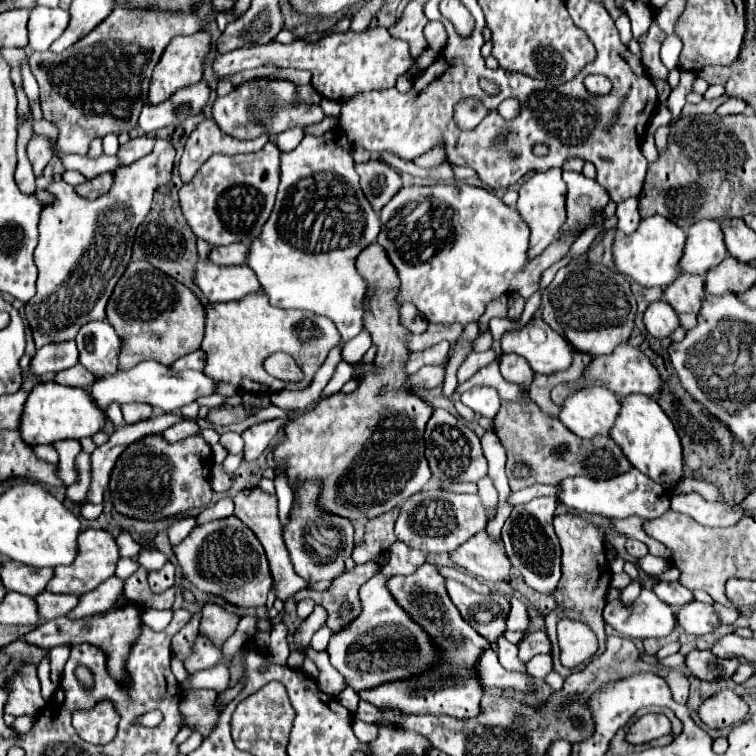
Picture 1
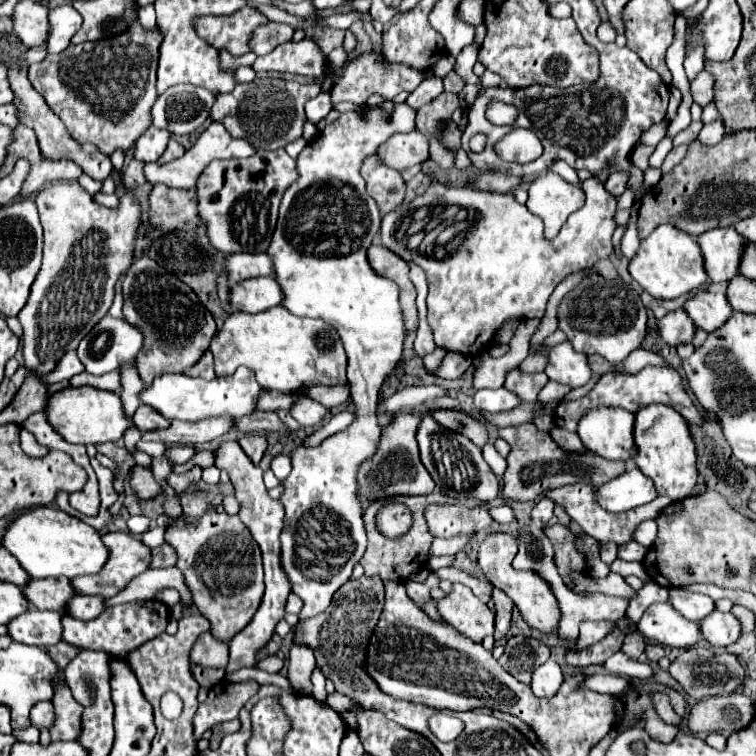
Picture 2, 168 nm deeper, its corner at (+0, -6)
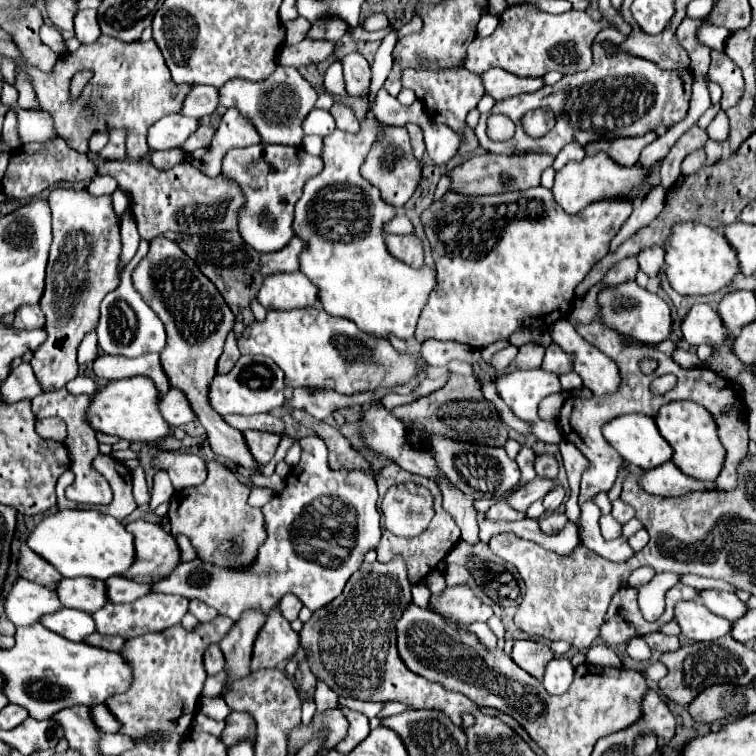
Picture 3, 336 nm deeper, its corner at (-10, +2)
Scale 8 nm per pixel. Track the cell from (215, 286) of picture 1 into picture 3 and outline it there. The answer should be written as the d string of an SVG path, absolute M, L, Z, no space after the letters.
M300 271L278 273L264 277L256 299L266 309L312 307L316 305L318 289Z

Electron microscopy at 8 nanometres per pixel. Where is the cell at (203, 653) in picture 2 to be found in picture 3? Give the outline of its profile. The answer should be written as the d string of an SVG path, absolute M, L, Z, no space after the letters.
M212 643L212 647L208 647L204 653L204 669L208 675L216 675L224 669L224 653L220 651L218 643Z

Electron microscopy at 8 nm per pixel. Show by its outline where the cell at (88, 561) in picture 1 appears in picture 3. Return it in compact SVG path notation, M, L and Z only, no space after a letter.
M138 519L128 523L126 531L134 535L136 543L136 563L124 571L126 579L136 579L138 583L156 583L180 563L176 541L162 529L160 523Z

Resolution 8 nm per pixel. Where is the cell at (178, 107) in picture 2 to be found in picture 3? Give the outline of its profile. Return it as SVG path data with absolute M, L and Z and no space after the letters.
M194 85L184 99L184 107L180 109L180 113L194 119L204 119L212 115L216 107L218 107L218 89L208 85Z

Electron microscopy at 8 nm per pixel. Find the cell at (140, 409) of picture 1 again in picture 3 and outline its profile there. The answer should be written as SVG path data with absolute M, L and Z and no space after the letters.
M170 389L168 393L160 395L158 409L160 409L160 413L168 425L180 427L180 425L194 421L194 413L190 409L188 399L184 397L184 393L180 393L176 389Z

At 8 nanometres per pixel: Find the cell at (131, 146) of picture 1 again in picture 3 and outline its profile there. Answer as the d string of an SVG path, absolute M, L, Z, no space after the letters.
M172 113L156 121L148 129L148 145L152 151L164 151L180 147L192 131L196 131L198 121L192 117L184 117L180 113Z

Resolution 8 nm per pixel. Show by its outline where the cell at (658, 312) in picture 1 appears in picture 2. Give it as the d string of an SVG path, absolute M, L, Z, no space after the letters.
M676 309L676 311L668 313L666 317L662 317L658 321L658 329L660 329L662 339L674 347L682 345L682 343L690 343L696 333L696 325L684 309Z

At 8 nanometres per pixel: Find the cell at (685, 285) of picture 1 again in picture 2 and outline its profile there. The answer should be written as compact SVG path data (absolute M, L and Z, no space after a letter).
M720 287L718 293L698 291L690 301L686 301L684 309L692 317L692 321L706 333L722 327L734 313L732 305L726 299L726 287Z

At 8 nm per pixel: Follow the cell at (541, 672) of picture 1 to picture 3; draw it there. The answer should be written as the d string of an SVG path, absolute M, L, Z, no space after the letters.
M554 657L548 665L546 665L546 673L542 679L542 685L548 693L552 695L560 695L564 691L568 691L570 683L574 679L574 665L568 657Z

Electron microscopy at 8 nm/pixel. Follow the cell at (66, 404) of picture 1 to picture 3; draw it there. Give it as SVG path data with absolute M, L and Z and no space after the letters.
M130 377L130 379L110 381L92 395L92 403L88 405L86 419L94 431L116 435L128 441L154 443L156 439L168 433L168 423L162 419L156 403L158 403L158 391L148 377Z

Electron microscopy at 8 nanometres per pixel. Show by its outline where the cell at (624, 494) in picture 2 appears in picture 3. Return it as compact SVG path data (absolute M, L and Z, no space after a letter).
M672 461L654 467L652 471L644 471L640 477L640 489L648 491L652 495L662 495L662 497L678 497L690 491L704 491L704 489L714 489L714 483L702 483L694 481L688 475L684 475Z

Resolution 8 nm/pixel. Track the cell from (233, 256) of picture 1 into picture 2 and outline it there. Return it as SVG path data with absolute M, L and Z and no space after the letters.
M238 253L230 255L228 259L228 279L230 283L240 283L244 279L260 277L260 275L274 275L272 257L266 253Z

